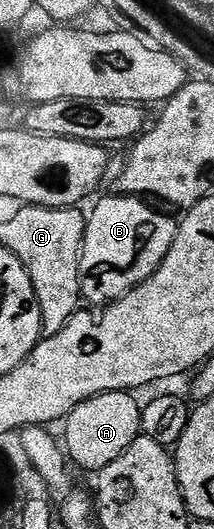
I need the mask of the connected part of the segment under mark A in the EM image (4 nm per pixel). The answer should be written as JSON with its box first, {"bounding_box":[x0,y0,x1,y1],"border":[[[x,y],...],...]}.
{"bounding_box":[62,391,141,473],"border":[[[111,391],[95,395],[85,403],[79,403],[67,419],[63,420],[64,435],[62,443],[66,454],[73,464],[76,463],[84,471],[99,473],[110,461],[118,461],[135,439],[140,438],[141,404],[136,404],[135,394],[126,391]]]}

